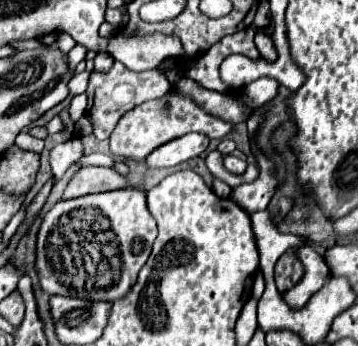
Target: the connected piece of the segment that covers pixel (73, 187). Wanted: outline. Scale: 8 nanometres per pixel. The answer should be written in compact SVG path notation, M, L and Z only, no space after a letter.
M82 167L64 191L64 199L76 199L92 193L126 189L130 183L118 171L108 167Z

